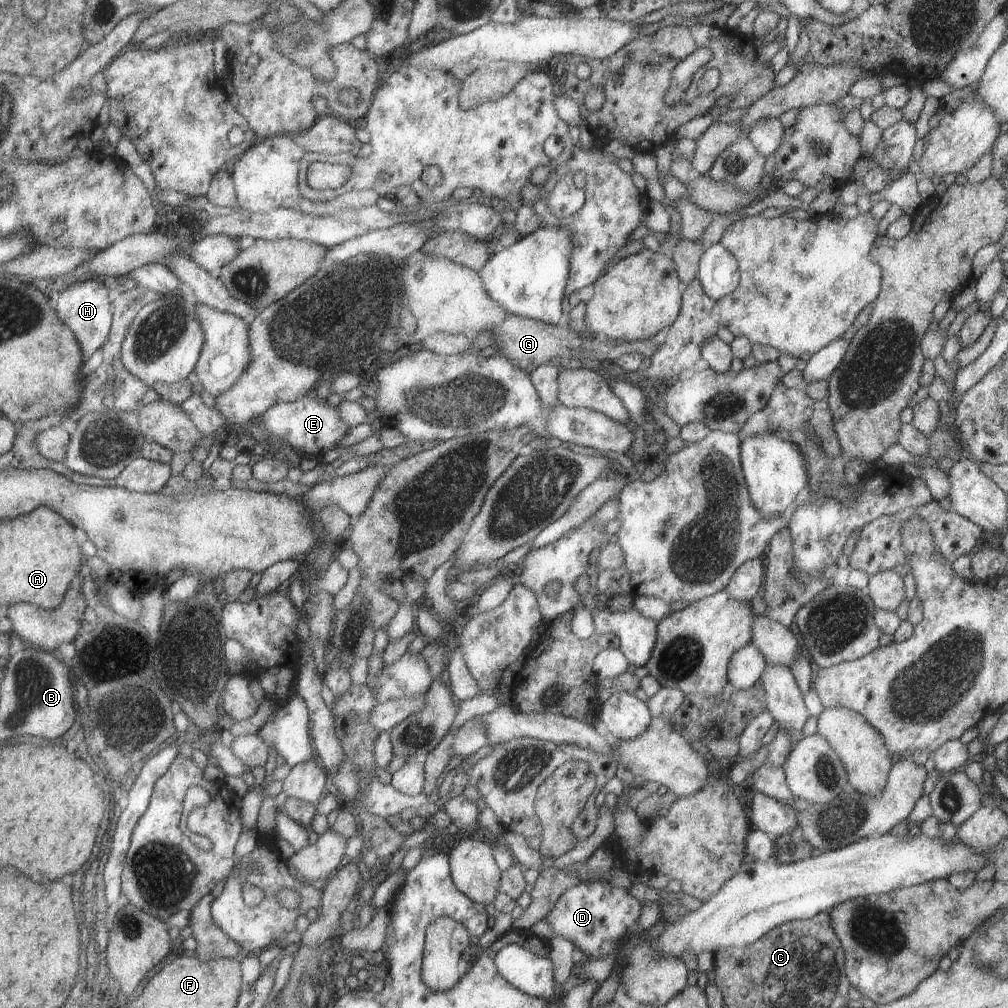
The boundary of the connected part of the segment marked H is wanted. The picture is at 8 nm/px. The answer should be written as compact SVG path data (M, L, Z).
M82 276L78 277L73 285L61 292L58 298L58 307L55 310L62 322L66 323L77 336L84 353L83 363L87 362L99 350L99 346L108 340L109 324L112 324L111 304L107 300L108 289L96 278Z

